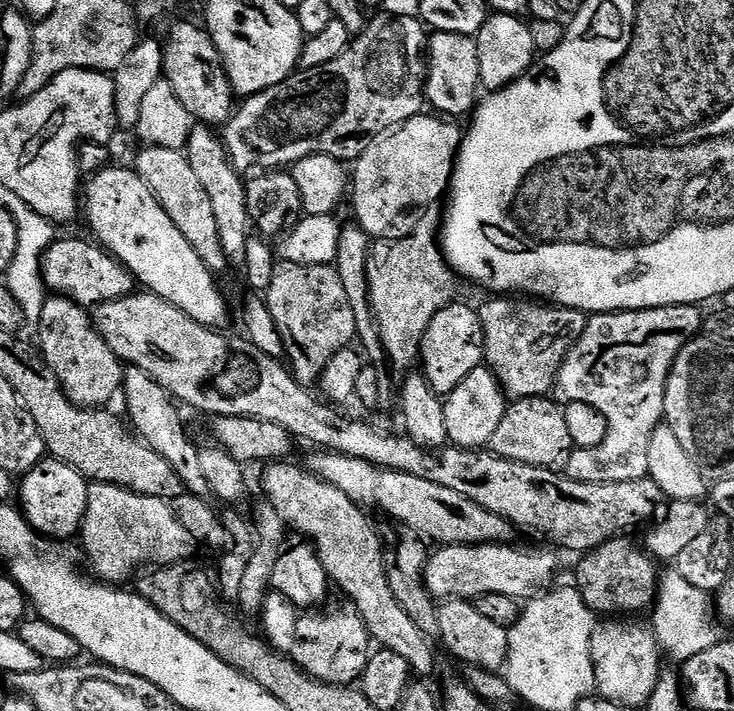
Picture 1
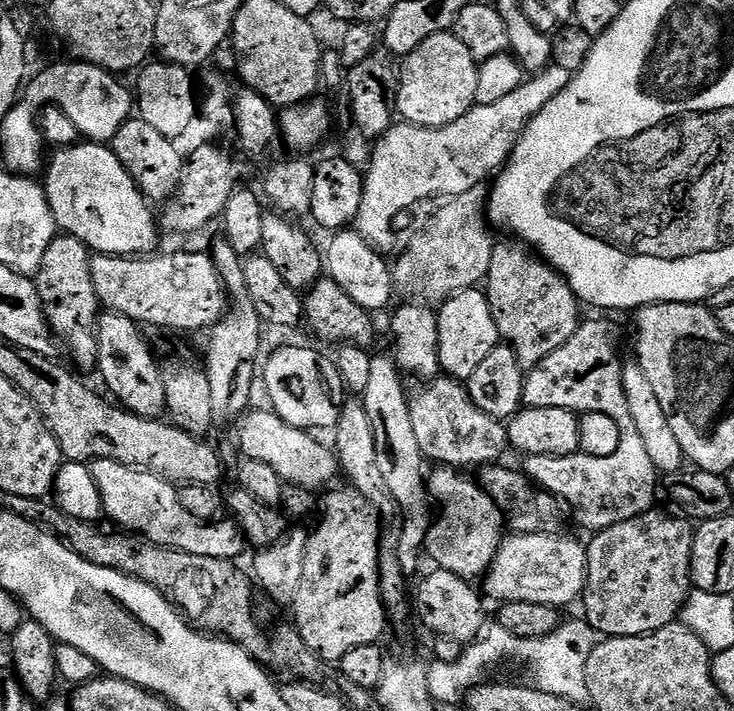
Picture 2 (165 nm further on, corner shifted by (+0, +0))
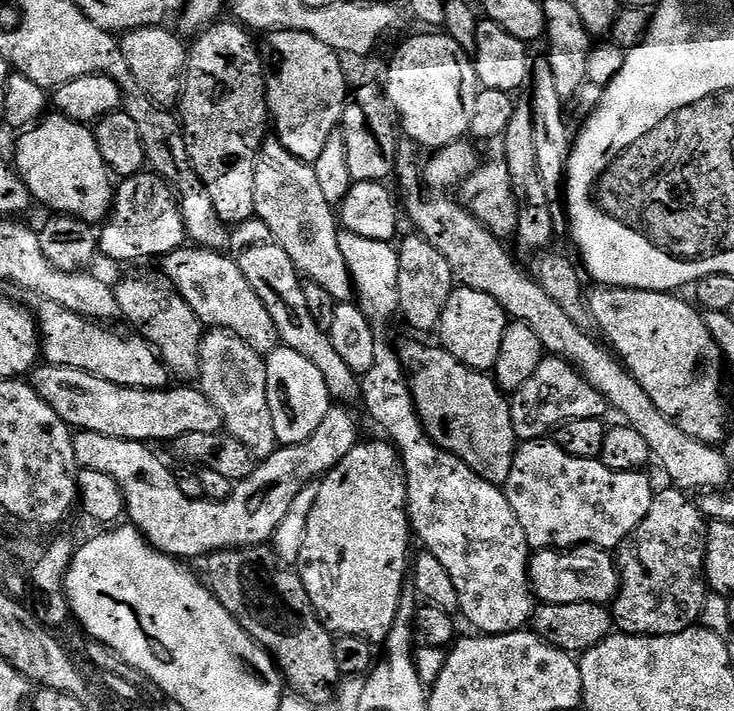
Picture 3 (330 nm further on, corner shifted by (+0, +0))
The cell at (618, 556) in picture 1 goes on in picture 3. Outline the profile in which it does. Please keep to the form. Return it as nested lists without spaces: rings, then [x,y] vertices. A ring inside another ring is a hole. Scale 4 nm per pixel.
[[[667,486],[655,493],[646,518],[623,540],[618,549],[620,591],[610,605],[615,627],[624,634],[637,636],[665,636],[678,634],[693,627],[703,617],[705,600],[710,589],[704,577],[704,555],[709,521],[701,505],[691,500],[687,491]]]

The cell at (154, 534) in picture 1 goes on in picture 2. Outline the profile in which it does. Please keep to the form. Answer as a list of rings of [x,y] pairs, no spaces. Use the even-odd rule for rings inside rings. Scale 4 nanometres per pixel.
[[[93,460],[92,477],[100,491],[104,516],[112,519],[113,525],[139,534],[153,544],[165,544],[168,548],[186,550],[190,554],[206,554],[206,558],[226,558],[239,561],[246,548],[246,537],[231,519],[199,520],[189,514],[182,502],[178,502],[177,485],[158,478],[154,474],[131,468],[113,460]]]

